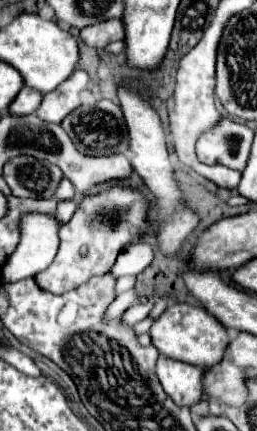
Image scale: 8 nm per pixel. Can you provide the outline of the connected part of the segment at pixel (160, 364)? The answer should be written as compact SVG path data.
M159 357L155 365L155 373L165 389L165 393L177 403L191 407L201 399L201 377L203 369L183 363Z

